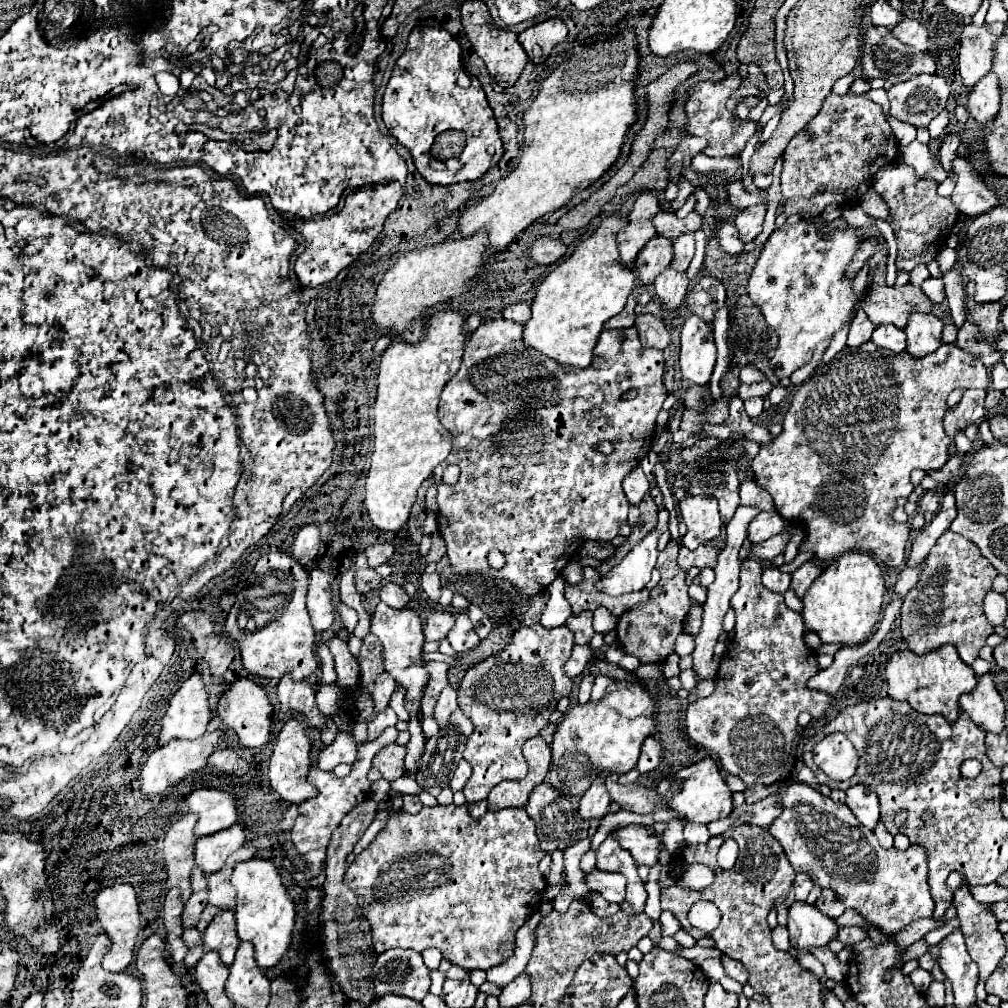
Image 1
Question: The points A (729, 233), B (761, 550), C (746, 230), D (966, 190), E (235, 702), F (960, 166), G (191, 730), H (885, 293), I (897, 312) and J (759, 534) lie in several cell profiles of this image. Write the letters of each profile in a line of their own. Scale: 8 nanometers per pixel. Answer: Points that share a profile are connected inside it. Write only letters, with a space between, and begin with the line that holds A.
A
B
C
D F
E
G
H I
J

